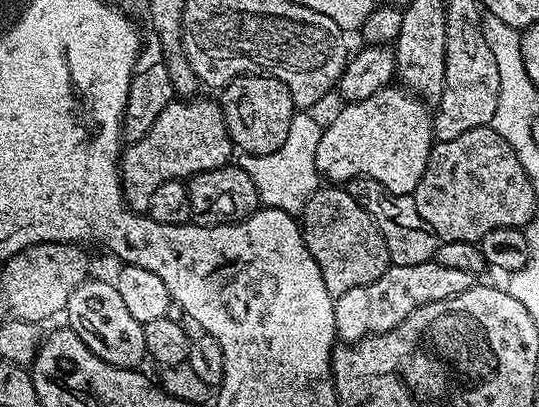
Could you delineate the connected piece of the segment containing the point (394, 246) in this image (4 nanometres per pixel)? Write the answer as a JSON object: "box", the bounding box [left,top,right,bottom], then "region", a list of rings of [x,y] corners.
{"box":[346,177,438,265],"region":[[[355,177],[354,179],[350,179],[346,183],[346,188],[349,195],[368,212],[370,219],[374,219],[378,231],[382,231],[382,239],[388,248],[388,260],[391,264],[413,265],[414,263],[426,263],[435,258],[438,238],[436,232],[426,223],[426,219],[422,219],[422,215],[418,215],[415,196],[407,193],[387,192],[382,187],[382,183],[378,183],[378,179],[370,179],[369,177]]]}

